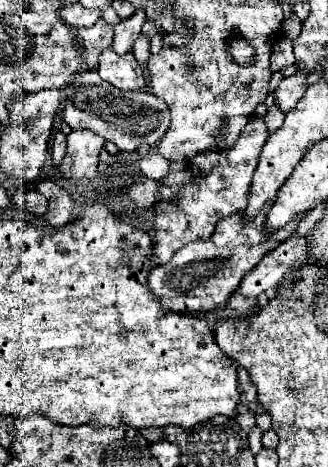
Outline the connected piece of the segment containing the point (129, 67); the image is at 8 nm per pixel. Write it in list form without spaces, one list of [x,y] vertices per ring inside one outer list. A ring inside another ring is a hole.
[[[107,48],[99,58],[97,72],[105,82],[113,84],[119,90],[137,92],[145,88],[143,68],[137,64],[133,54],[119,56],[113,48]]]

